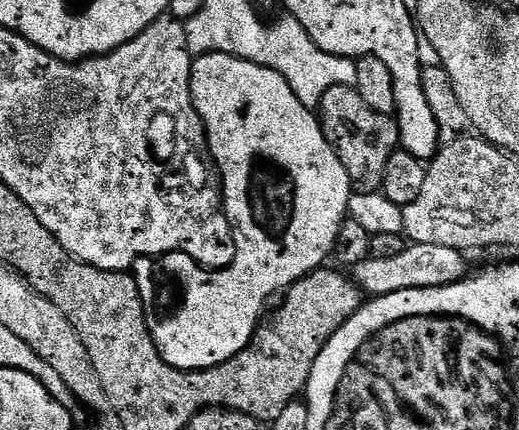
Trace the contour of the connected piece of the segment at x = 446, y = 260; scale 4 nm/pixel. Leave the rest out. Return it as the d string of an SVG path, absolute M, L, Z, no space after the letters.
M443 244L406 245L399 256L390 256L387 260L375 260L372 256L358 266L352 267L351 274L362 291L369 296L380 296L404 290L426 290L449 286L466 277L466 255L455 248L443 248Z

